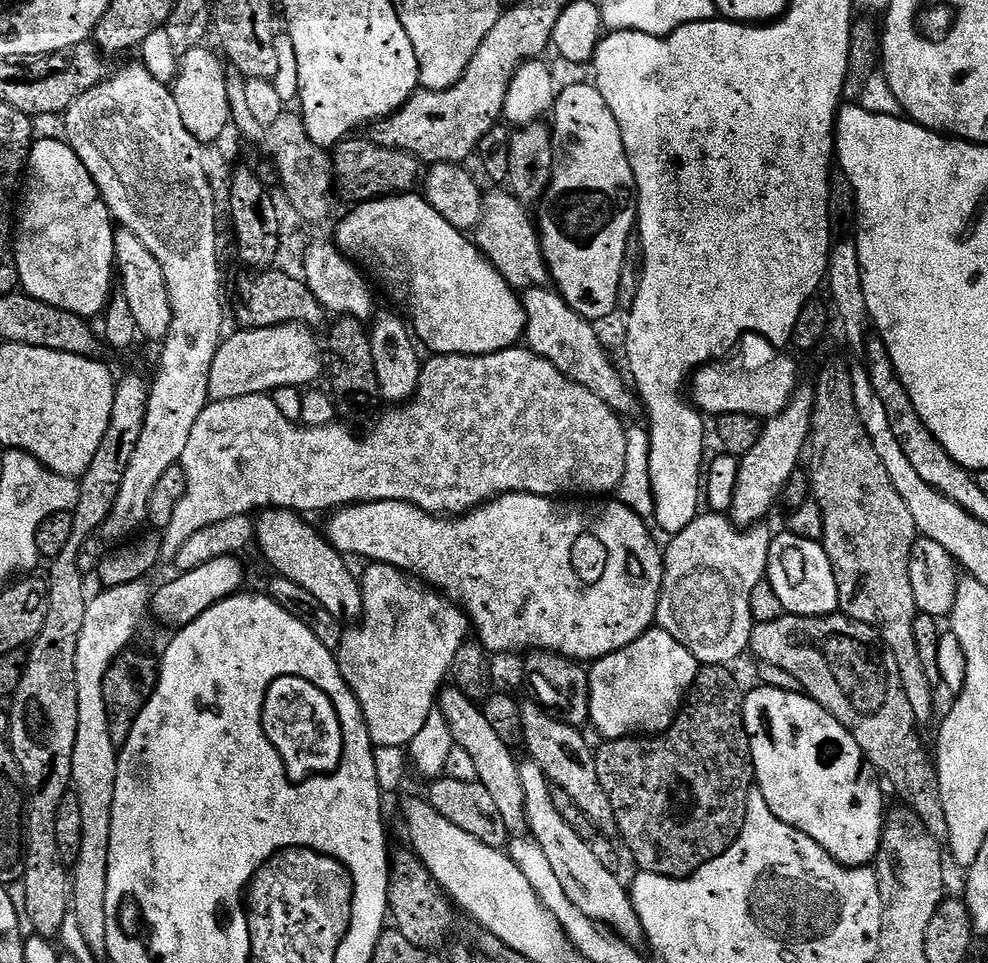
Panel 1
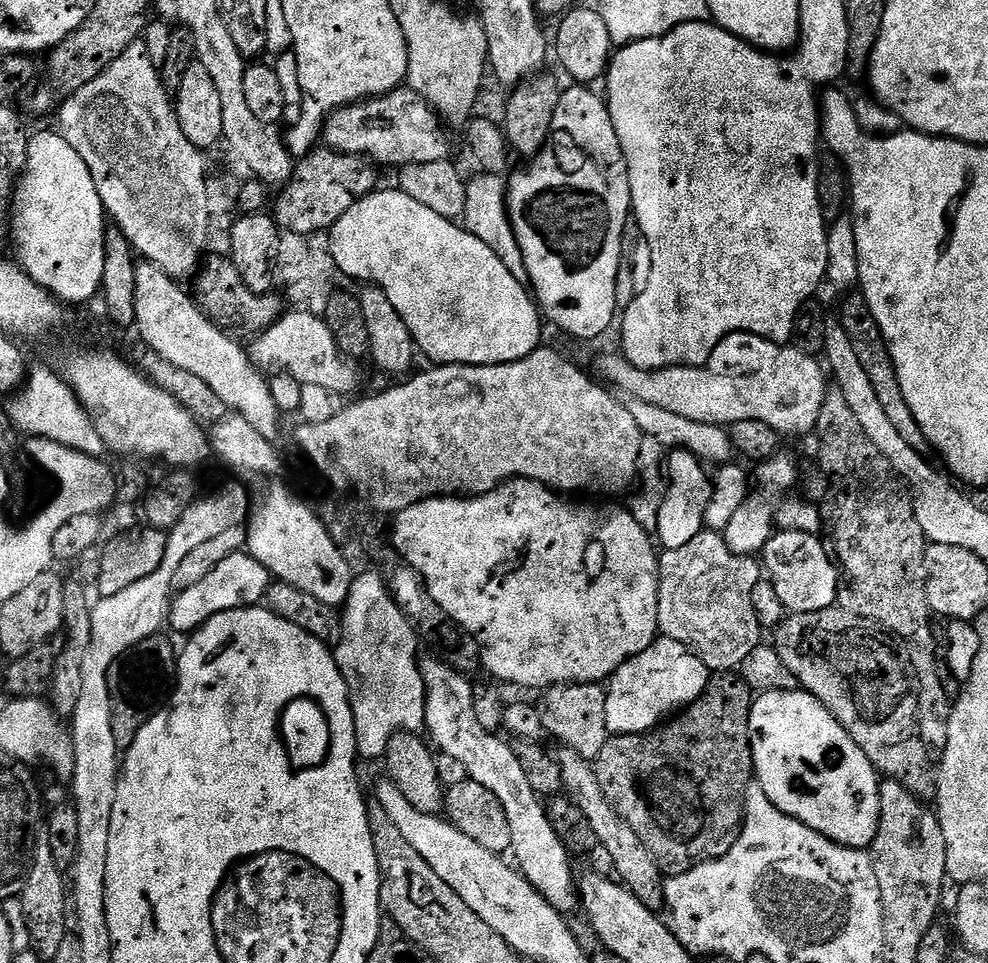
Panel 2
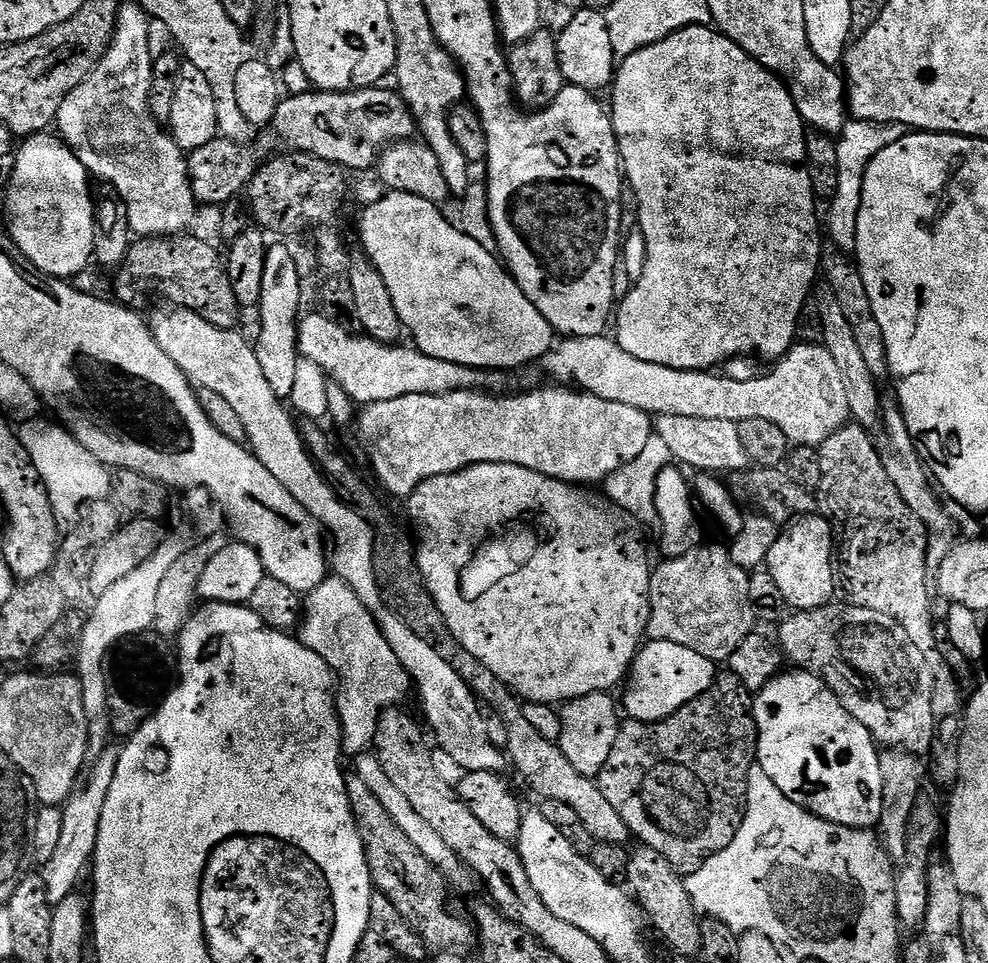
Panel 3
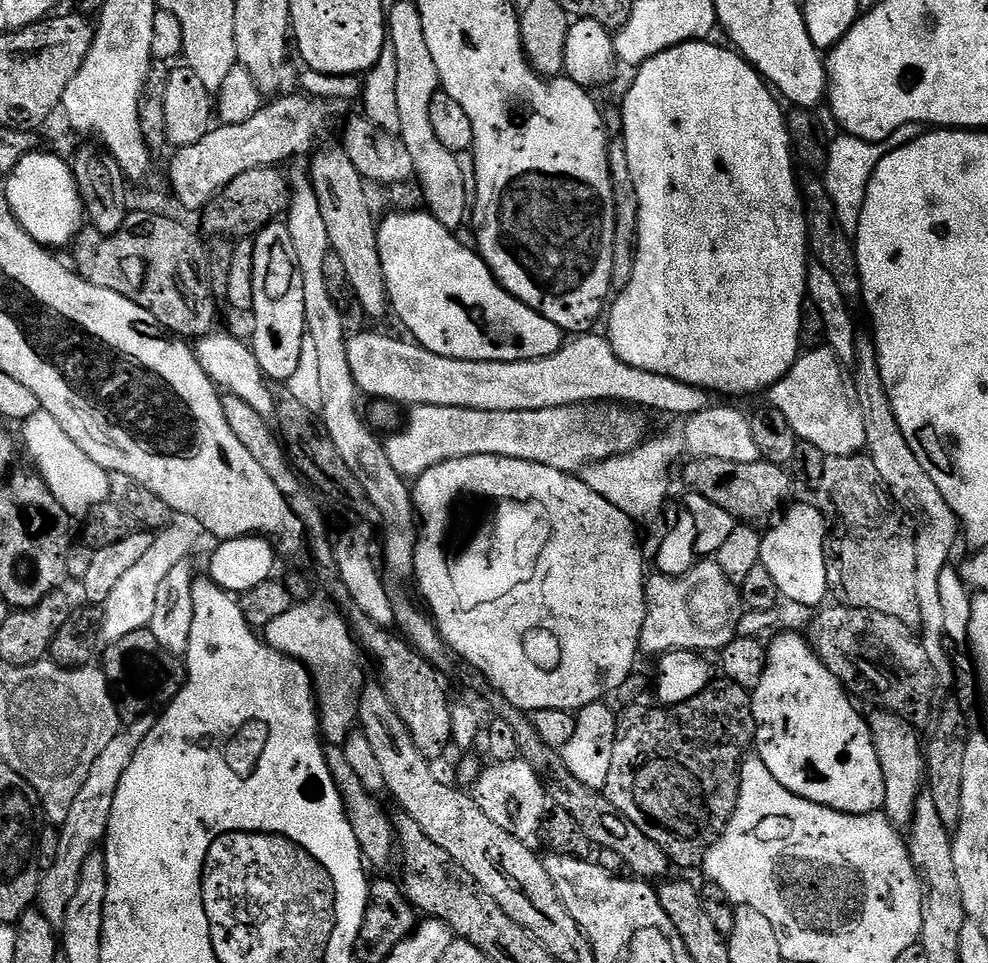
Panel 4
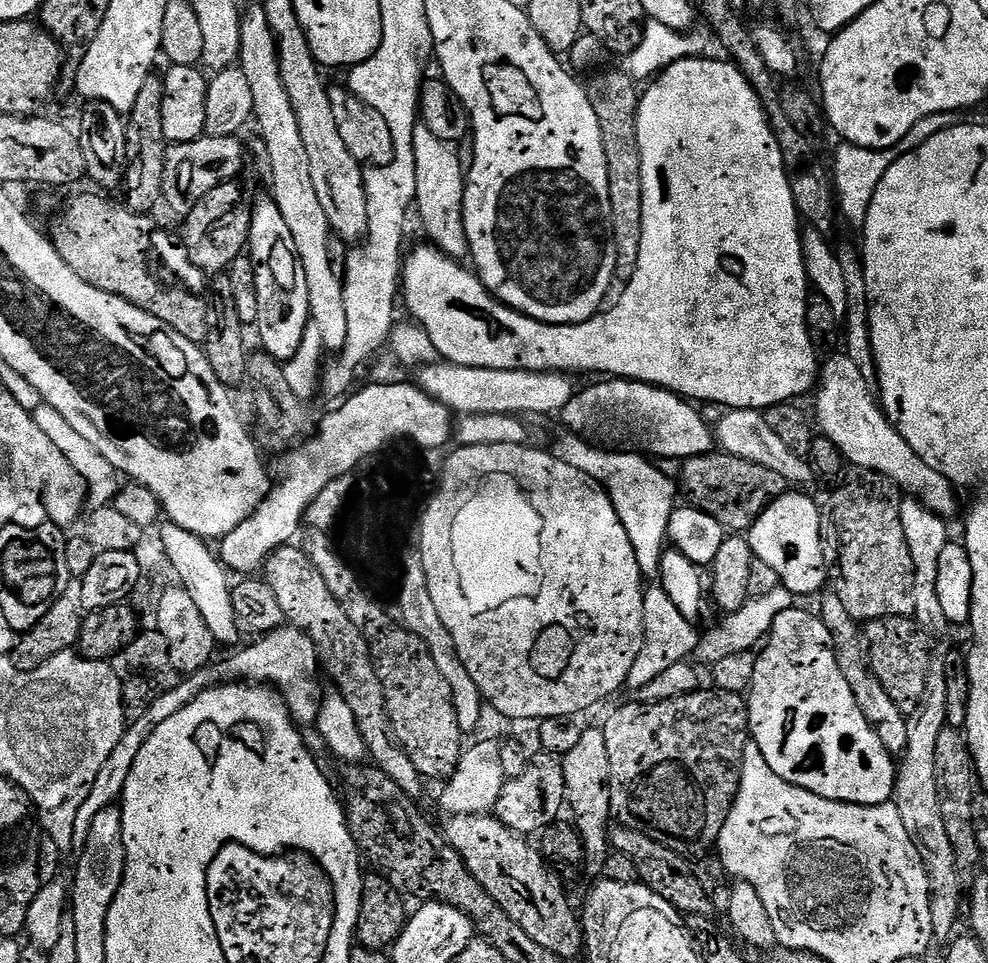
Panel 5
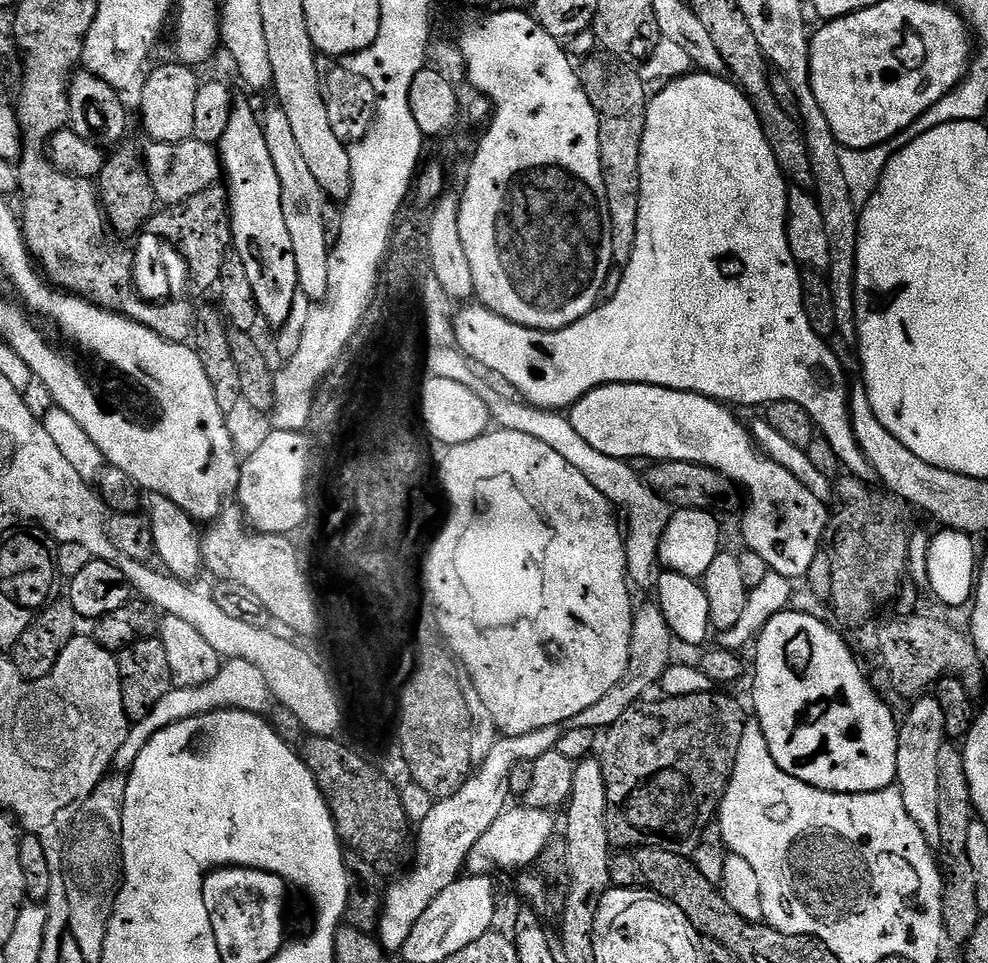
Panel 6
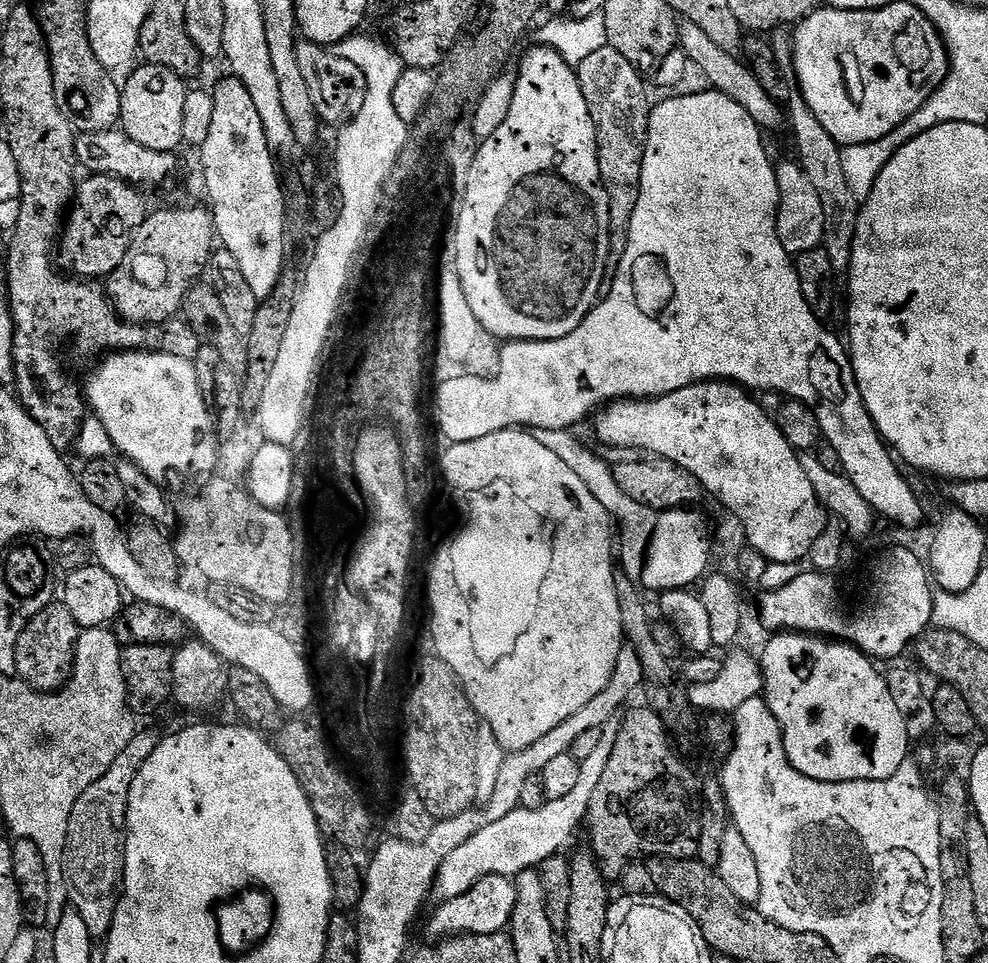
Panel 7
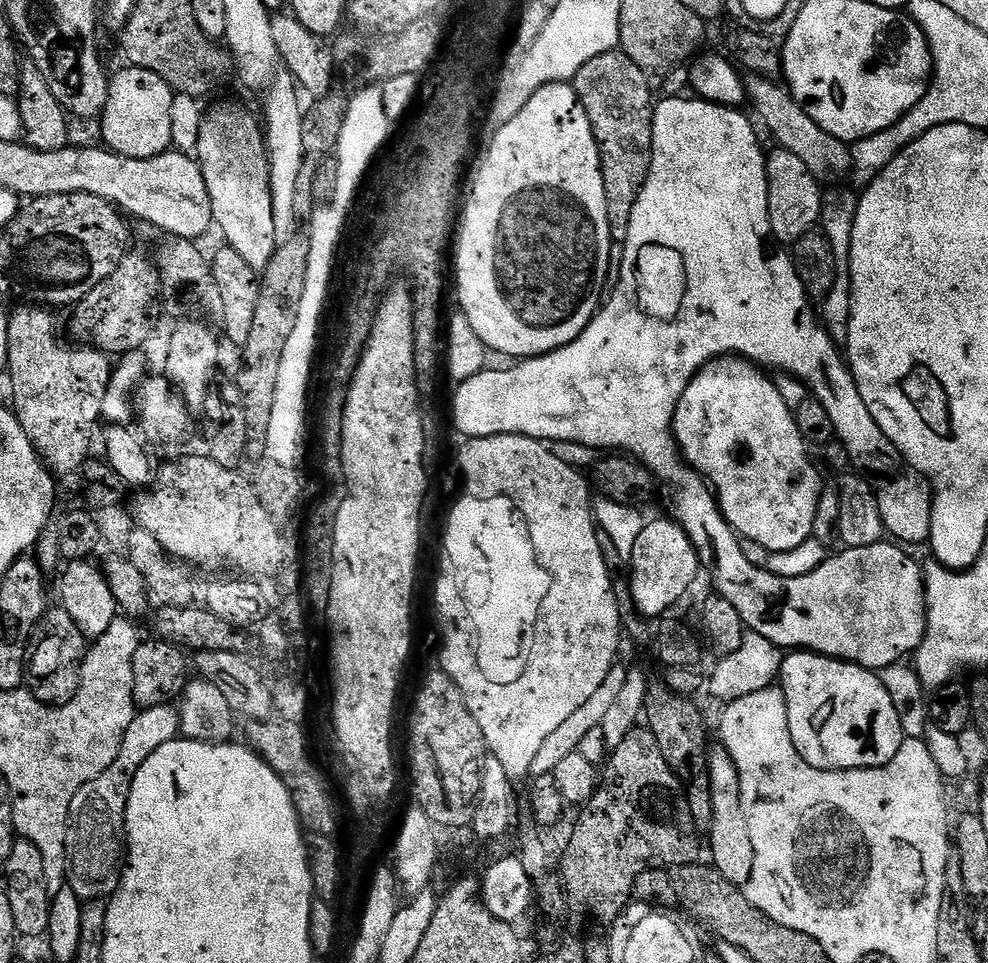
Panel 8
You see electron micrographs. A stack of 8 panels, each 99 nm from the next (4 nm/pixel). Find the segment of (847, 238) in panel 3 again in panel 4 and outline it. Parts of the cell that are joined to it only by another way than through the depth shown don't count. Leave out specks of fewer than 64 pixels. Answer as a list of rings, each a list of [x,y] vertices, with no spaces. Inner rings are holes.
[[[916,126],[901,128],[895,132],[888,140],[878,144],[872,144],[869,140],[863,140],[857,136],[840,134],[840,137],[833,139],[828,146],[828,166],[823,173],[822,179],[828,188],[830,198],[834,202],[834,210],[836,211],[836,220],[843,228],[854,234],[860,225],[862,218],[862,206],[866,202],[866,190],[872,181],[874,170],[878,166],[878,162],[882,162],[882,158],[887,152],[892,152],[895,148],[901,148],[902,145],[916,140],[922,135],[921,129]]]

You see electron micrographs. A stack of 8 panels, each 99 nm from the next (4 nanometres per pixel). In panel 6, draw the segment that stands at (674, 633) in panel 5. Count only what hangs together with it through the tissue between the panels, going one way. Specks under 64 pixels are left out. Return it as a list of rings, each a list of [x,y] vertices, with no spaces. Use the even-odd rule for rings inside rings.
[[[659,603],[644,604],[641,608],[639,605],[632,617],[630,662],[622,682],[618,682],[618,686],[614,686],[614,690],[610,690],[610,694],[606,694],[606,698],[594,702],[594,706],[590,706],[590,710],[582,710],[582,714],[575,716],[570,722],[571,727],[606,730],[610,726],[614,726],[614,722],[618,722],[618,718],[622,718],[622,714],[626,714],[626,710],[630,710],[630,706],[640,703],[651,693],[648,691],[652,687],[655,689],[659,685],[664,671],[670,666],[668,651],[671,650],[672,644],[674,645],[674,637],[670,626],[667,625],[666,618],[663,617]]]

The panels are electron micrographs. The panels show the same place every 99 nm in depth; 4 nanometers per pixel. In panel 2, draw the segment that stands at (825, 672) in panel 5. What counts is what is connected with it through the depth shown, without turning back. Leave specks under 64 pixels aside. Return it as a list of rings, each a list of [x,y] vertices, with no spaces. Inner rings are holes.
[[[803,690],[761,692],[752,701],[752,766],[766,798],[784,814],[810,826],[847,848],[871,849],[880,821],[880,781],[876,767],[866,758],[854,738],[836,720],[836,715],[818,698]]]

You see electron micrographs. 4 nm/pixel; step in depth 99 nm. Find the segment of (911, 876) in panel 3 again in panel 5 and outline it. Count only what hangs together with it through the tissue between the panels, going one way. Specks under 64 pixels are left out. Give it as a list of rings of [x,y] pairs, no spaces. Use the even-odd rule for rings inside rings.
[[[824,590],[819,593],[820,609],[818,615],[823,620],[826,630],[832,635],[832,642],[836,649],[838,664],[842,670],[842,678],[854,690],[854,702],[858,702],[858,708],[862,714],[866,714],[866,722],[882,738],[882,746],[893,754],[902,754],[906,750],[906,734],[908,733],[908,716],[905,709],[892,701],[890,694],[878,682],[878,678],[872,673],[872,661],[868,659],[868,645],[864,643],[861,625],[842,606],[838,594],[831,590]]]

